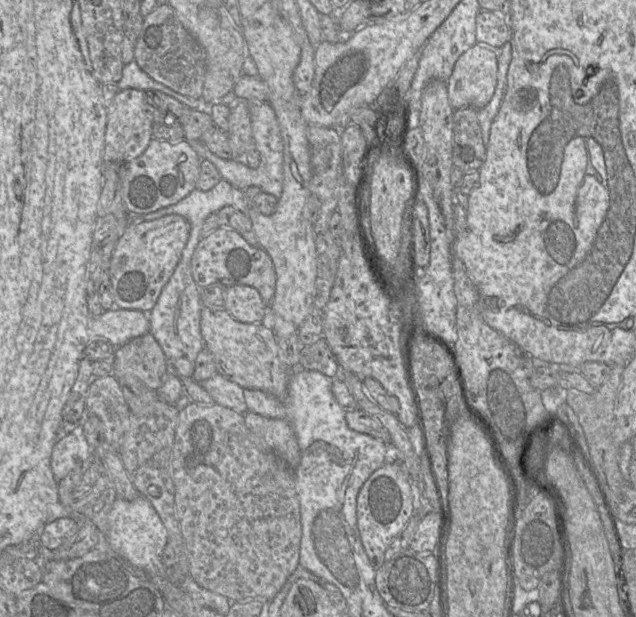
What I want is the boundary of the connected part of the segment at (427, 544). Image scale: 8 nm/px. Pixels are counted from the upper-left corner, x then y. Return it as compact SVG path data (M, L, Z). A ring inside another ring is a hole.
M439 509L438 513L428 513L422 517L409 548L418 553L436 555L442 546L447 524L447 513Z

